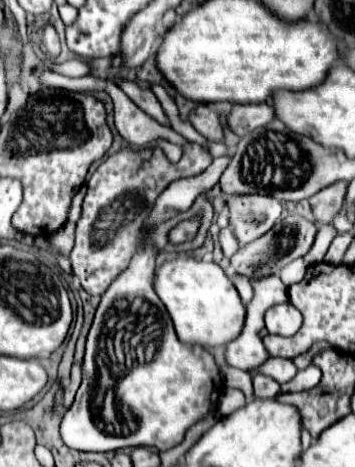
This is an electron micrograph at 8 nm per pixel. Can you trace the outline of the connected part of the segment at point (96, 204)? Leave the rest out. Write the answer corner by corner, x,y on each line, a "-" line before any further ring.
187,142
177,164
171,164
157,146
143,150
121,150
99,164
87,182
81,220
75,228
75,246
69,254
73,276
81,282
85,292
101,296
107,286
127,268
137,248
141,224
159,192
177,178
201,174
209,162
213,162
209,146

